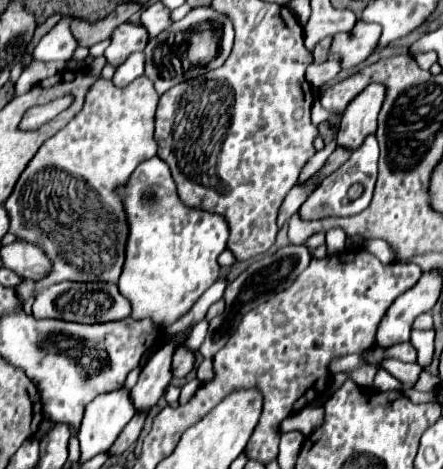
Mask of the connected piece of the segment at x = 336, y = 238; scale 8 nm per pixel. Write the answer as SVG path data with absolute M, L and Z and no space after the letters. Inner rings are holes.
M339 229L329 231L327 233L327 255L337 255L345 251L345 241L347 241L347 235L341 233Z

